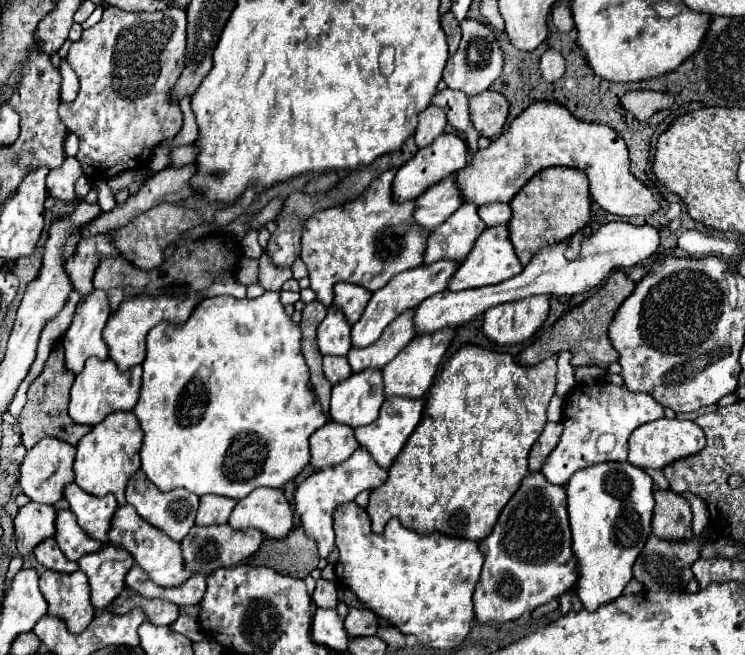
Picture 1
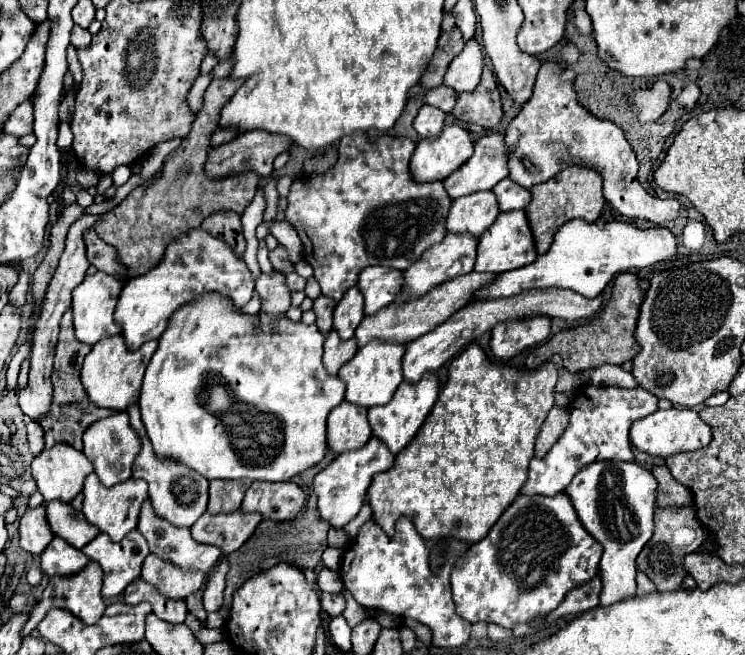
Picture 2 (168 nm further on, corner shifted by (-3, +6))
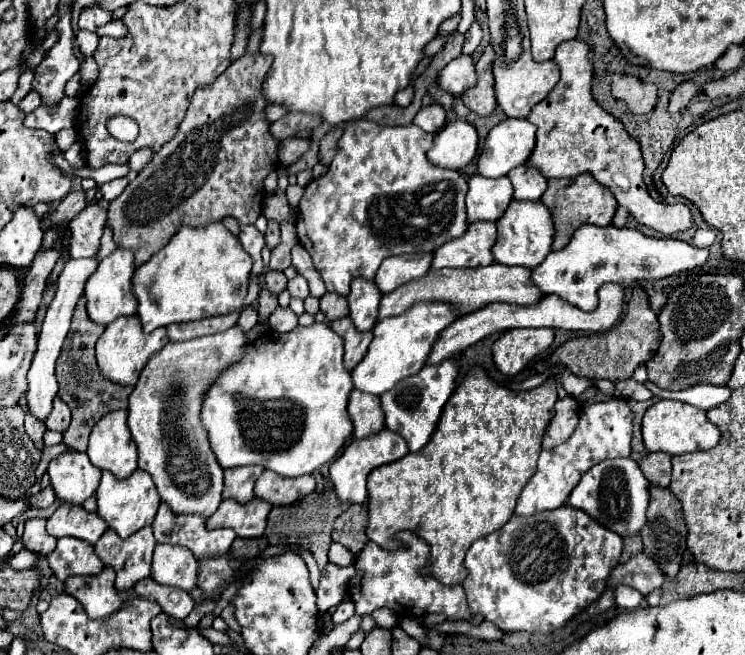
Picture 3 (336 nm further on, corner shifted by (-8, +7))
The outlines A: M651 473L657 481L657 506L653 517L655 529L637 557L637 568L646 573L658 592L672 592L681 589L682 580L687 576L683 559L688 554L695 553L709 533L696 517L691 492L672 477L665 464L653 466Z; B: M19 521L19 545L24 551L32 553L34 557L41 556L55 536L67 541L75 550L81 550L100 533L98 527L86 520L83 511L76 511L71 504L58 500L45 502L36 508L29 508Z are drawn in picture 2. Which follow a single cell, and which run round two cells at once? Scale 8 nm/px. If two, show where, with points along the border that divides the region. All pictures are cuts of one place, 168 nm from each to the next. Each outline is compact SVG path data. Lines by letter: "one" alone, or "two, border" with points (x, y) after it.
A: two, border (691, 505), (673, 506), (656, 506)
B: two, border (45, 504), (45, 521), (55, 535)

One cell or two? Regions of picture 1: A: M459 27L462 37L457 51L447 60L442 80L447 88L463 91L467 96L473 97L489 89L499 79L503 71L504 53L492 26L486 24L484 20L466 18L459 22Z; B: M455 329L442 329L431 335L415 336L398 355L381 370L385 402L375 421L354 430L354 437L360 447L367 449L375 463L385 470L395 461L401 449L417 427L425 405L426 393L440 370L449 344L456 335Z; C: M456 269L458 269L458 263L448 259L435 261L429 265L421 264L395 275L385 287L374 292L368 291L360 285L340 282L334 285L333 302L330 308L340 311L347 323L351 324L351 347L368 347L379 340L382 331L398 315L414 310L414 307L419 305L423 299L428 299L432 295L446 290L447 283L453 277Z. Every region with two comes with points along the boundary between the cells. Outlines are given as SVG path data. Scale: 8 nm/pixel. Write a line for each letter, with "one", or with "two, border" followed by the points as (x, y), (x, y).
A: one
B: two, border (423, 398), (415, 397), (412, 399), (403, 396), (390, 396), (386, 399)
C: two, border (372, 292), (361, 316), (352, 326)

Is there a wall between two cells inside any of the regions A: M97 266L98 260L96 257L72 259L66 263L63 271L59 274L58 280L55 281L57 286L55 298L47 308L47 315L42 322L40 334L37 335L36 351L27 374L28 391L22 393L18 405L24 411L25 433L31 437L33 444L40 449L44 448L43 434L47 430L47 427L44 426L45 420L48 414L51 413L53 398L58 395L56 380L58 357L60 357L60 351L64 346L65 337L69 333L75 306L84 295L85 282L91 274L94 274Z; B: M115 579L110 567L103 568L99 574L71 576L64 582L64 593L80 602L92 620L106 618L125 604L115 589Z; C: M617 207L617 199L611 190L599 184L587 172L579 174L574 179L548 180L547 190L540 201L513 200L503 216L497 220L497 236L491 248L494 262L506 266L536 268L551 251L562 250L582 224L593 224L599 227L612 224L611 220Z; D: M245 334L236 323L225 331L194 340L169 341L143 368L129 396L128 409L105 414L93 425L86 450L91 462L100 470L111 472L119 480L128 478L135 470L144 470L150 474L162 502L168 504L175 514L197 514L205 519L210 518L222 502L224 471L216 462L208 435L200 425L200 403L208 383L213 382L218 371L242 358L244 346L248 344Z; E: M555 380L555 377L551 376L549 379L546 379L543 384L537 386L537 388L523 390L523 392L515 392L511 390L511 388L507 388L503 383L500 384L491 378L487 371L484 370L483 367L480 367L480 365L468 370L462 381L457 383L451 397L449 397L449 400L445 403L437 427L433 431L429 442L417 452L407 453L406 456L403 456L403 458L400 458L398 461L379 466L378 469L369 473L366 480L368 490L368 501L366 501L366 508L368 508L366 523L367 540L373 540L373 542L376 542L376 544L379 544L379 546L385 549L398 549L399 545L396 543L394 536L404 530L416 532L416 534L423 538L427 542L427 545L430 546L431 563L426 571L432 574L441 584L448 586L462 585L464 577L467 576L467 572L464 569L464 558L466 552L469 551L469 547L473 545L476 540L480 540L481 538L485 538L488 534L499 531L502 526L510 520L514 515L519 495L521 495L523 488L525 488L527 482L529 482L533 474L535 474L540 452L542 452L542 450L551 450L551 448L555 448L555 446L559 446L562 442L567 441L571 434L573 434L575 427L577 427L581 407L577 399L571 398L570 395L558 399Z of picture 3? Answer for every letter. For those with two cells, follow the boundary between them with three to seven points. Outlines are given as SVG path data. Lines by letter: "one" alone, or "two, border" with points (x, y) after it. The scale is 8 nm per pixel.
A: two, border (28, 391), (26, 397), (28, 407), (43, 424)
B: one
C: two, border (539, 201), (551, 216), (553, 237), (550, 248), (552, 250)
D: two, border (128, 409), (127, 424), (132, 440), (137, 448), (138, 468)
E: two, border (557, 398), (553, 406), (552, 417), (542, 433), (542, 449)

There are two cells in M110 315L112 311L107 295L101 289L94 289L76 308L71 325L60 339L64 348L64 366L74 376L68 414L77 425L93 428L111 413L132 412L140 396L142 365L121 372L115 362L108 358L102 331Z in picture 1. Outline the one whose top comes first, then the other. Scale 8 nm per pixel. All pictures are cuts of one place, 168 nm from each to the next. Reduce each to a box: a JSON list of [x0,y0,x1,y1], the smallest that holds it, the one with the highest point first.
[[60,289,112,377],[68,357,142,428]]

